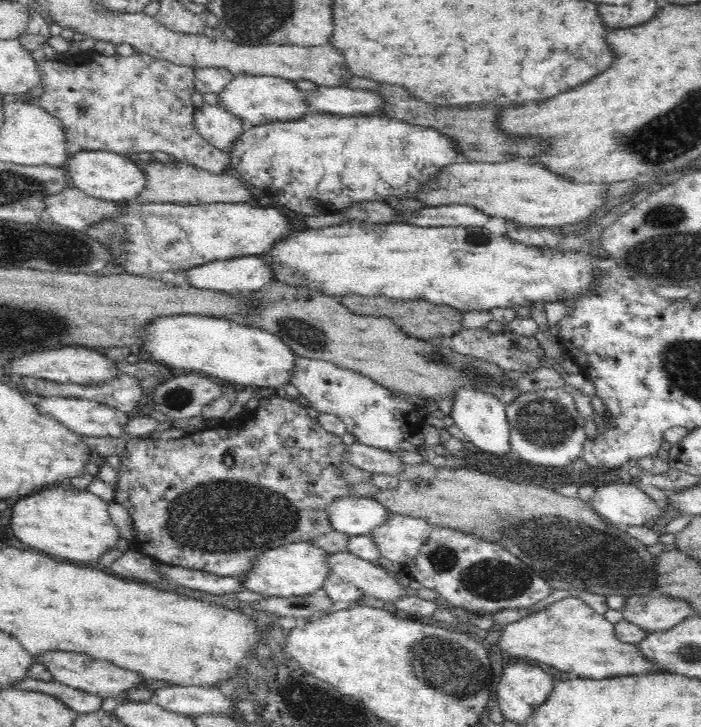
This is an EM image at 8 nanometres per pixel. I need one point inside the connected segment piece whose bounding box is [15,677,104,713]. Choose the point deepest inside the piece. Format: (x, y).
(81, 701)

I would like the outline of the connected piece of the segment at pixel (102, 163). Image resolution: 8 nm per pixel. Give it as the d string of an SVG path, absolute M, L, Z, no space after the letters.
M79 151L78 154L70 156L65 168L70 187L80 190L87 196L112 201L114 204L137 199L146 185L135 158L108 151Z

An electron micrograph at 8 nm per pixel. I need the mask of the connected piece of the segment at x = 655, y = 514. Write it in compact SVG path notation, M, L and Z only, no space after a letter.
M631 483L602 486L595 490L592 501L598 514L618 526L642 526L666 514L648 493Z

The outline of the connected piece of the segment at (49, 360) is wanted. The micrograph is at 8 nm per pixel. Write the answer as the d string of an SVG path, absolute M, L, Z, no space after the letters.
M62 347L61 349L46 350L23 356L13 362L12 372L20 376L44 378L54 382L78 384L82 387L104 386L123 374L116 366L116 361L98 353L95 349L86 347Z

